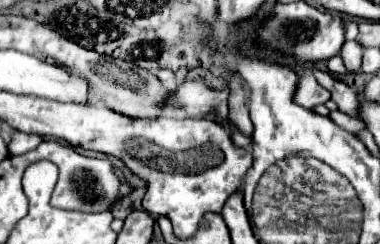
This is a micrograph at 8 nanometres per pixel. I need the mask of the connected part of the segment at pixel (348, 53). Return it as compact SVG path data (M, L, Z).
M346 41L346 43L342 45L340 55L342 55L342 59L344 59L346 69L350 69L350 71L360 71L360 55L362 55L362 47L356 45L356 41Z

